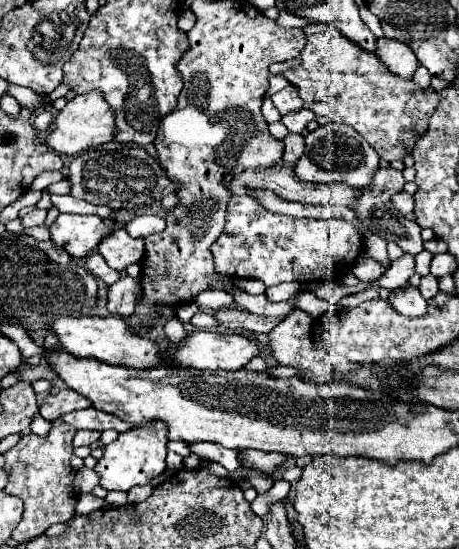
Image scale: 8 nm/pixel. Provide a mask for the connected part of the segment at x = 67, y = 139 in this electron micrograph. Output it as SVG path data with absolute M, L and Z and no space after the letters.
M88 91L86 95L76 95L58 113L58 117L52 125L52 131L46 137L46 143L50 149L56 149L56 153L62 153L62 155L76 155L76 153L88 151L90 147L114 141L114 135L116 135L114 117L116 117L114 109L106 103L106 99L98 91Z

